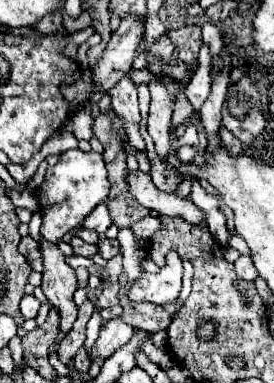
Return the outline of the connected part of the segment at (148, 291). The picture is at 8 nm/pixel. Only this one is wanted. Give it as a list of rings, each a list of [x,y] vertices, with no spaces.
[[[173,252],[167,254],[167,266],[161,268],[159,274],[143,272],[139,280],[133,282],[127,296],[137,302],[153,302],[153,304],[169,304],[175,302],[181,292],[183,280],[183,264],[181,258]]]

